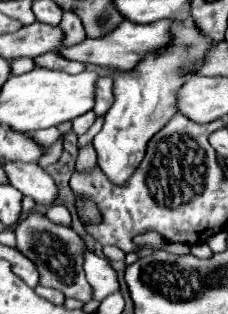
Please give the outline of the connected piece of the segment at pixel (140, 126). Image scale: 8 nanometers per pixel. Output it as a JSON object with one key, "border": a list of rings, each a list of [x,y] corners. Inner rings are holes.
{"border":[[[176,20],[176,44],[172,44],[168,54],[148,56],[148,60],[142,60],[136,70],[112,74],[116,80],[116,100],[104,116],[102,130],[94,138],[98,168],[108,176],[112,184],[124,186],[128,182],[128,178],[142,162],[150,138],[162,130],[164,124],[176,114],[176,90],[188,78],[180,76],[180,64],[192,64],[192,60],[200,60],[200,56],[204,56],[210,46],[212,44],[204,42],[192,20]]]}

